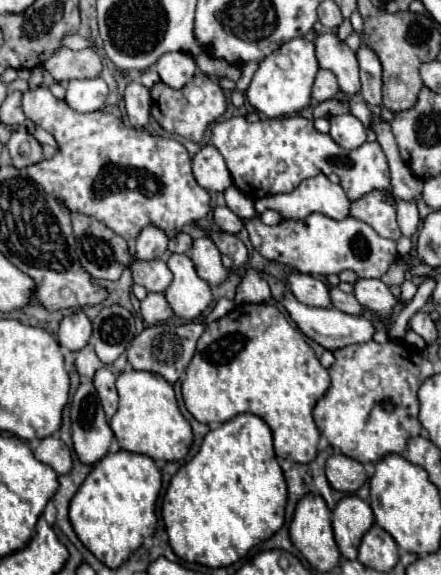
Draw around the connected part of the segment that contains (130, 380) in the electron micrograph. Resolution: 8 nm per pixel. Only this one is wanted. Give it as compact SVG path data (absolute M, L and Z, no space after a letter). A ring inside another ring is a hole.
M125 370L117 376L119 408L111 418L111 430L123 450L145 454L153 460L181 460L191 446L193 432L179 412L175 392L165 378L145 370Z

